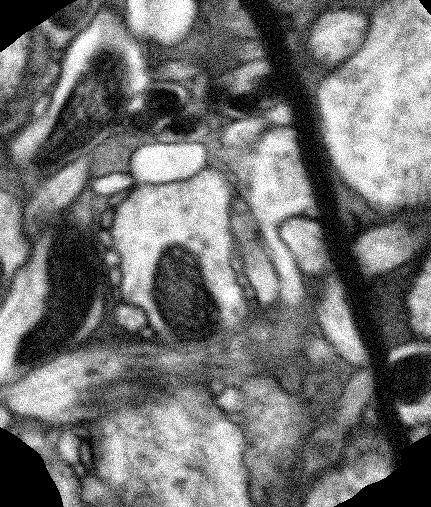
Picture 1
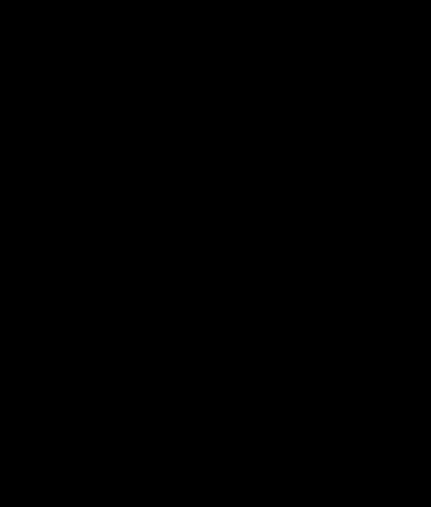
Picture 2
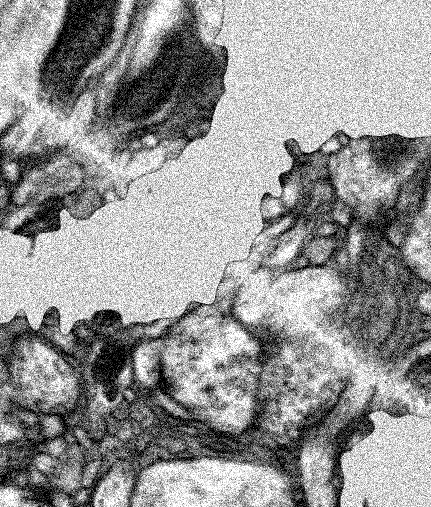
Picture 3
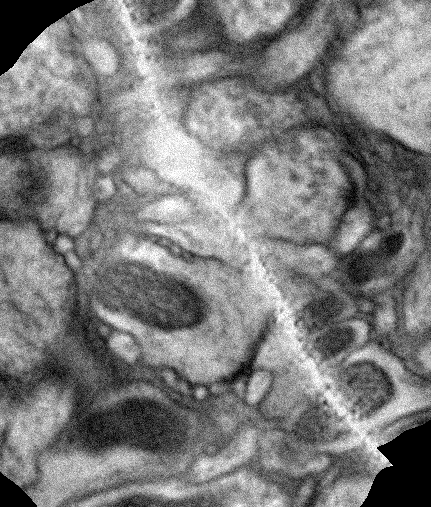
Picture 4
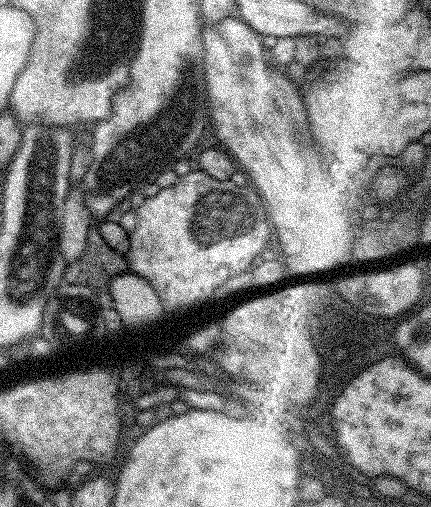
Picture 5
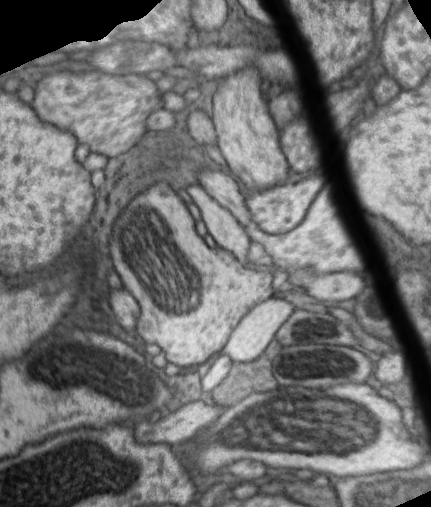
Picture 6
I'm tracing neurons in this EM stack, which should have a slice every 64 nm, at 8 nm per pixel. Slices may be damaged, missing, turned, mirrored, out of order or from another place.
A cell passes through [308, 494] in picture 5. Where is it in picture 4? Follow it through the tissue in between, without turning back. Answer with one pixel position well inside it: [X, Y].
[348, 19]

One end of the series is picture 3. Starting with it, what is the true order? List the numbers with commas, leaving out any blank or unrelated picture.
3, 4, 6, 1, 5

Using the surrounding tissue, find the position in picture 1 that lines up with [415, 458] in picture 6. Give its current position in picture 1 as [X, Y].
[111, 6]

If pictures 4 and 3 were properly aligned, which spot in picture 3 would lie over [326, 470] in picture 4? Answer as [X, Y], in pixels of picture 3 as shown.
[8, 194]

